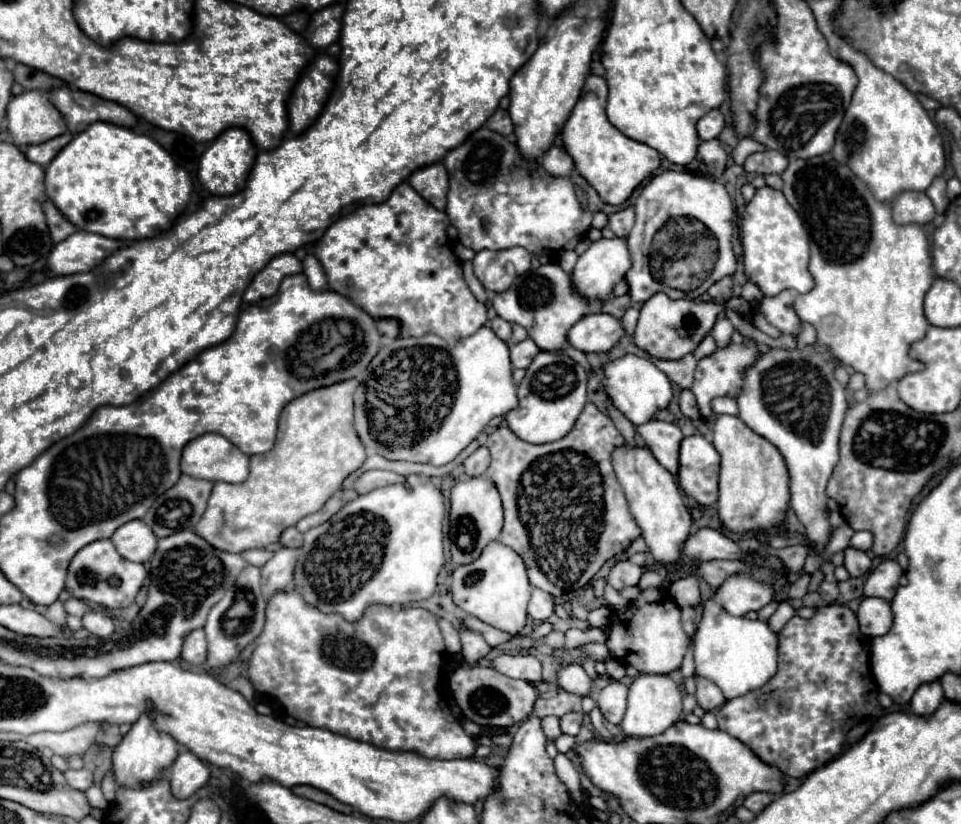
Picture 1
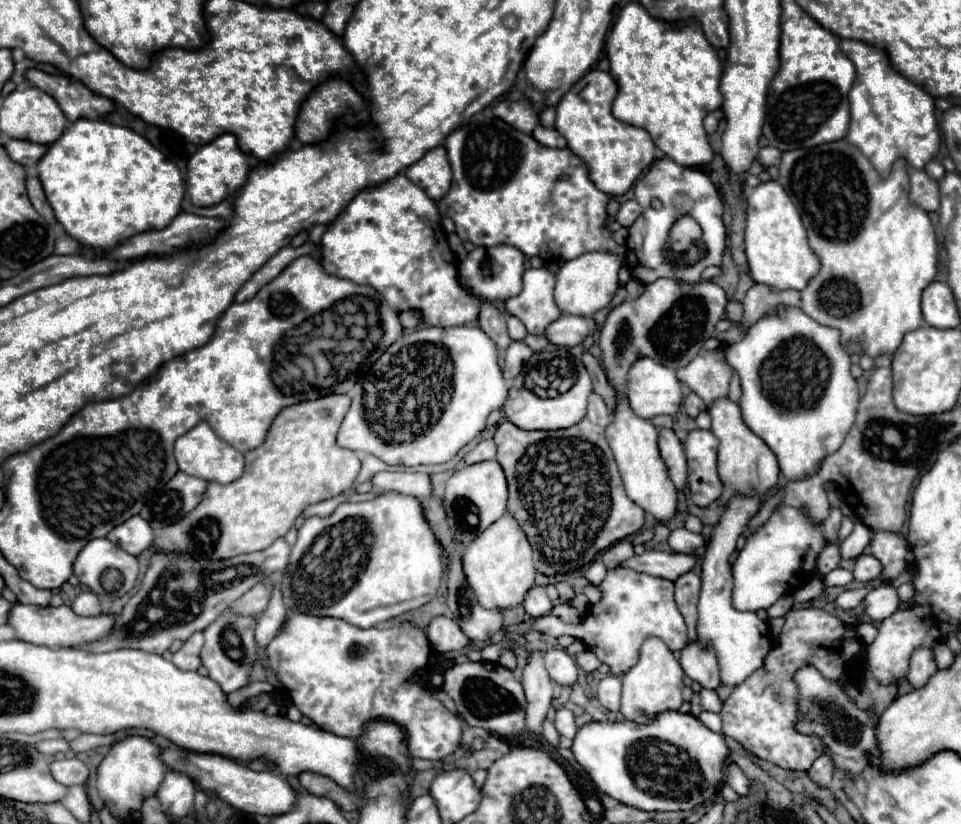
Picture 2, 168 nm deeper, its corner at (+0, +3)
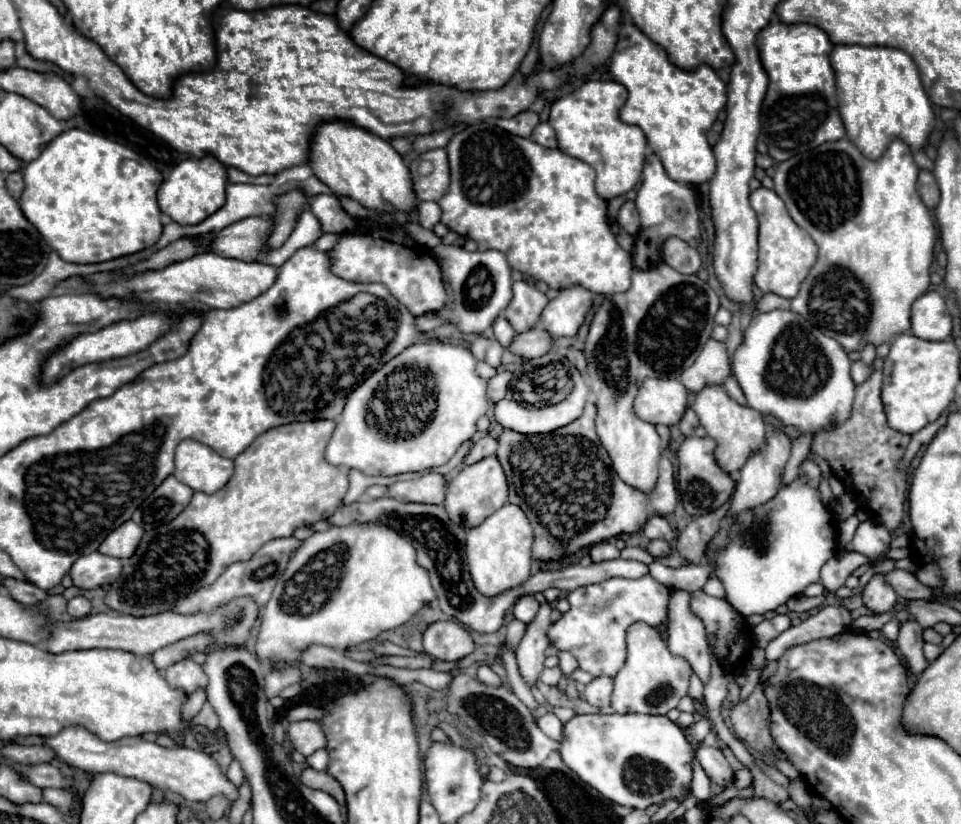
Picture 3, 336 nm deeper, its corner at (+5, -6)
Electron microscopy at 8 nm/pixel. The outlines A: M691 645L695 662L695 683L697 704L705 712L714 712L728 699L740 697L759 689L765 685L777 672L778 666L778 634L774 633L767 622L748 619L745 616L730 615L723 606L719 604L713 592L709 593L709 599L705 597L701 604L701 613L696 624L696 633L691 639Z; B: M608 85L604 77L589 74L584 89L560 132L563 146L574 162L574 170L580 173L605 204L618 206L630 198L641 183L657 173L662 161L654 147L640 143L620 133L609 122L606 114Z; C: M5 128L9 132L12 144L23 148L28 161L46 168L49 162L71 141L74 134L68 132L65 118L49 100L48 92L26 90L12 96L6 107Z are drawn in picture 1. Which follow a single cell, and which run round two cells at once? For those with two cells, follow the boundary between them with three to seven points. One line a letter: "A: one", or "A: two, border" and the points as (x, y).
A: two, border (696, 675), (699, 674), (707, 677), (722, 692), (726, 699)
B: one
C: two, border (68, 132), (57, 135), (45, 142), (33, 143), (22, 147)

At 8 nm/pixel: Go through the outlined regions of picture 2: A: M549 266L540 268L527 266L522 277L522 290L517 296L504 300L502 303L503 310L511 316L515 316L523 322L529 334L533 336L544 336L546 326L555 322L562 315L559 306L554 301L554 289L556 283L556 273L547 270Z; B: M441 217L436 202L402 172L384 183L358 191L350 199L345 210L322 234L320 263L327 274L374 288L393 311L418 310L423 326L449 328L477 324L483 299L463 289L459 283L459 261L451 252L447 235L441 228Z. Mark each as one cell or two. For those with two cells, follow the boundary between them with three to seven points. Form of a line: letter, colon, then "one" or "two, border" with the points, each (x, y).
A: one
B: one

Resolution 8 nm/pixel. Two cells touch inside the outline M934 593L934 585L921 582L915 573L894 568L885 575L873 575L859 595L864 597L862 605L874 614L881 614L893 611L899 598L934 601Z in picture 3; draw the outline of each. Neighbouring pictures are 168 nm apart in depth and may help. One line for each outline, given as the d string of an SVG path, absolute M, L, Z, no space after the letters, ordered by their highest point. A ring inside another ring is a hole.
M894 568L885 574L885 581L892 585L899 598L934 601L934 585L921 582L915 573Z
M882 573L873 575L859 595L864 597L861 604L865 605L874 614L893 611L894 605L899 599L896 590L885 581L885 575Z

